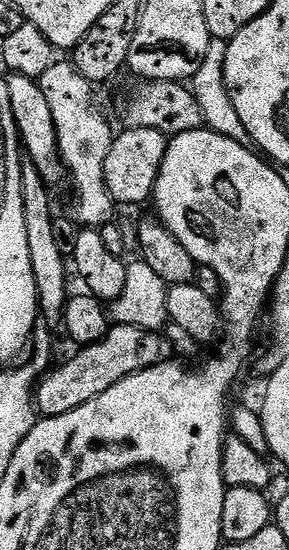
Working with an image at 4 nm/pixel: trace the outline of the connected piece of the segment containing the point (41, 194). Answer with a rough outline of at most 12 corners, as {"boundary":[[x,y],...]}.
{"boundary":[[21,159],[21,194],[39,311],[64,319],[68,261],[57,250],[52,189]]}

